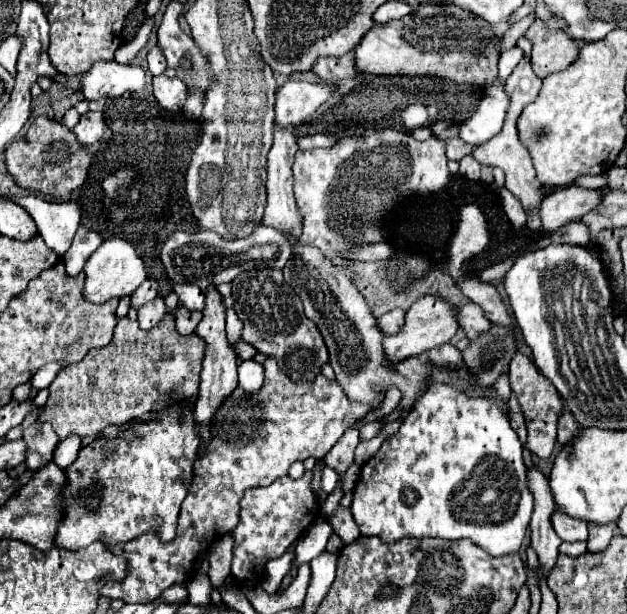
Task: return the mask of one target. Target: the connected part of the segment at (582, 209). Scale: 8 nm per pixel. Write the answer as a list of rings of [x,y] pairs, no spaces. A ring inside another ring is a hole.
[[[564,187],[550,193],[538,207],[542,229],[562,237],[562,227],[566,227],[570,219],[578,219],[592,211],[600,203],[600,199],[602,193],[598,189],[582,187]]]

